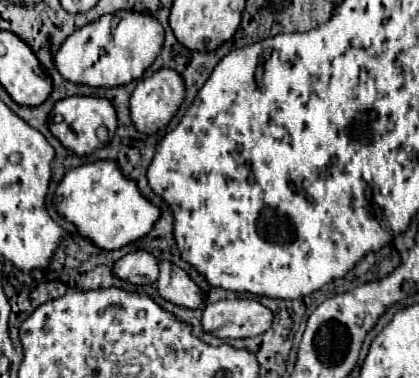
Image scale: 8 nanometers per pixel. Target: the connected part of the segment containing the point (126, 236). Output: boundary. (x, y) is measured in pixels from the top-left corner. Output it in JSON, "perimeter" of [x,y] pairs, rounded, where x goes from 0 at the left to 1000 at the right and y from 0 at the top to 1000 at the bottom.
{"perimeter":[[[229,426],[162,452],[134,500],[134,553],[172,585],[200,627],[253,664],[348,627],[382,574],[382,553],[334,511],[325,479],[291,463],[272,426]]]}

